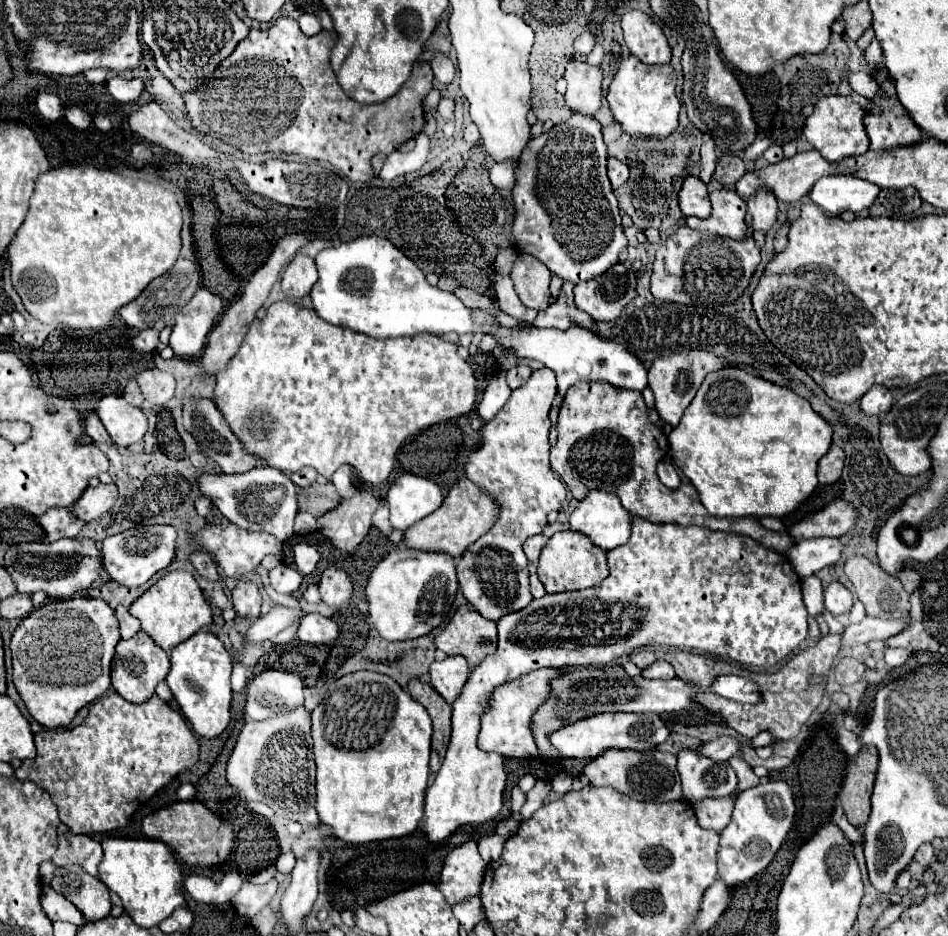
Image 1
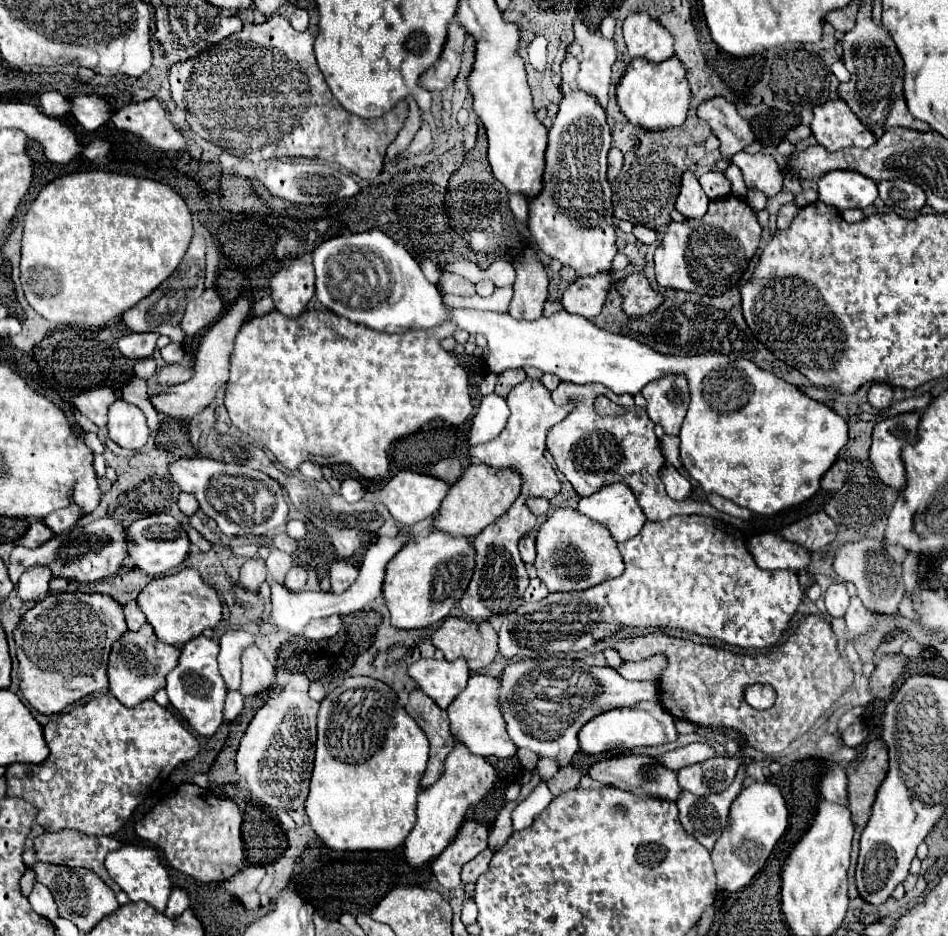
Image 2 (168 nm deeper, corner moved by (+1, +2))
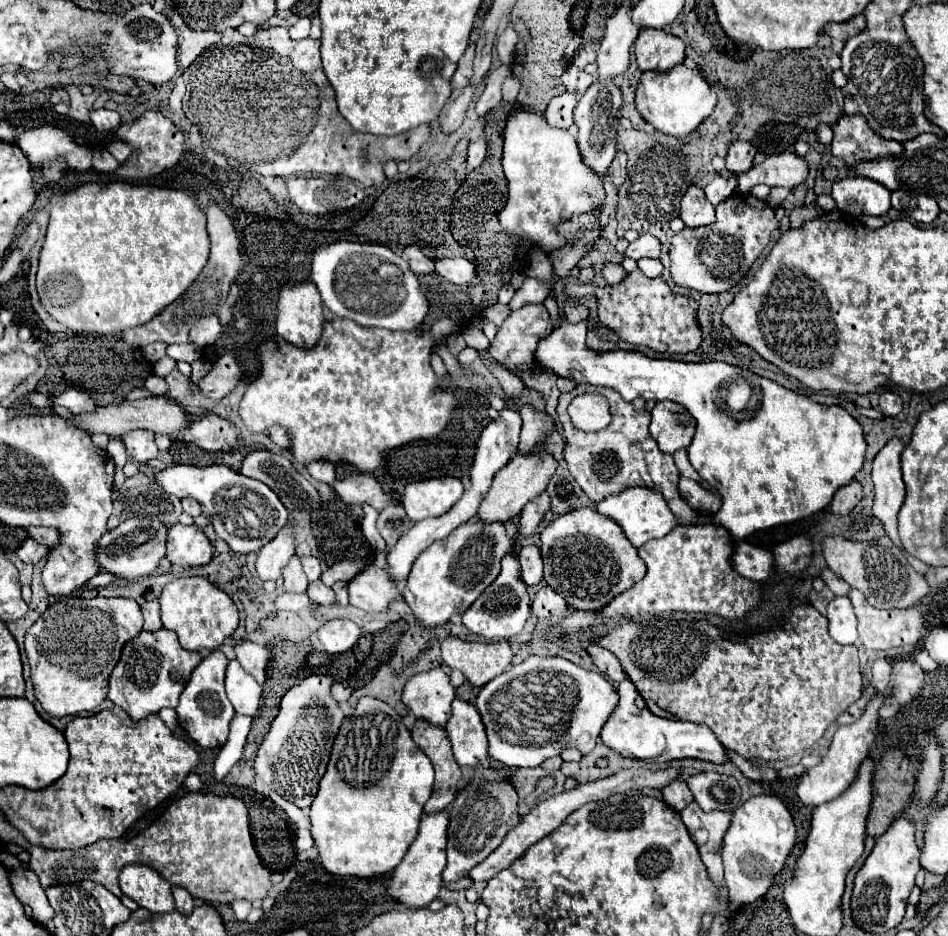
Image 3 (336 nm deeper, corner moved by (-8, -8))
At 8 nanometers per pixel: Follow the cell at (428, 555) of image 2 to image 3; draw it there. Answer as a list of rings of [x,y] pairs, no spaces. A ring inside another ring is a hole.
[[[469,521],[451,531],[451,535],[443,541],[427,547],[415,559],[407,577],[403,599],[409,603],[423,627],[445,625],[453,615],[461,615],[471,605],[471,601],[475,601],[485,591],[485,587],[495,581],[503,555],[513,553],[513,549],[515,543],[507,535],[503,523]]]

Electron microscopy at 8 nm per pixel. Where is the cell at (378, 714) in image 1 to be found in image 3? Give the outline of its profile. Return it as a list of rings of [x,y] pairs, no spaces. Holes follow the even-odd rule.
[[[373,697],[359,699],[355,713],[347,717],[339,729],[327,773],[323,775],[315,801],[309,807],[311,835],[319,849],[323,867],[333,875],[351,877],[375,877],[393,871],[417,837],[423,805],[431,791],[433,765],[413,743],[411,733],[405,729],[395,709]]]

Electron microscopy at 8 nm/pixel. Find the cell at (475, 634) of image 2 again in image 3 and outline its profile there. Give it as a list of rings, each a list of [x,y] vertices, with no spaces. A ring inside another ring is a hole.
[[[447,637],[441,651],[445,665],[461,671],[475,687],[483,687],[487,681],[501,675],[511,665],[513,657],[509,641],[505,639],[495,643],[469,643]]]

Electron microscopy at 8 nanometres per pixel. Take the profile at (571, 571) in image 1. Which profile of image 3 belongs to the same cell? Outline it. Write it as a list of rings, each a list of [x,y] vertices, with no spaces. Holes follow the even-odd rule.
[[[591,507],[569,511],[551,521],[541,531],[541,555],[547,585],[561,591],[567,605],[581,611],[601,611],[605,603],[611,603],[619,593],[641,581],[647,571],[647,565],[623,535],[623,529]]]

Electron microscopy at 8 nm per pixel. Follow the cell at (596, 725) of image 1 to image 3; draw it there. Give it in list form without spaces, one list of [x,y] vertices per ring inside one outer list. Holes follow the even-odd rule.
[[[623,679],[617,685],[617,691],[619,691],[619,703],[611,713],[611,721],[607,721],[601,731],[603,743],[613,751],[621,753],[623,757],[641,759],[649,763],[667,763],[673,759],[701,759],[721,765],[727,761],[727,749],[719,745],[719,739],[713,735],[713,731],[707,725],[673,721],[673,719],[657,717],[649,709],[637,709],[633,703],[635,685],[631,685],[631,679]]]

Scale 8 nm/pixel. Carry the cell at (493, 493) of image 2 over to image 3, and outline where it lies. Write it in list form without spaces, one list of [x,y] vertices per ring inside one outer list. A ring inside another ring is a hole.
[[[545,449],[531,451],[529,455],[515,455],[515,459],[511,459],[511,463],[507,463],[507,467],[503,467],[495,475],[493,485],[491,485],[487,497],[481,501],[477,519],[481,519],[483,523],[495,523],[495,521],[509,521],[509,519],[513,519],[517,513],[521,513],[521,509],[531,499],[535,499],[539,493],[545,491],[551,475],[555,471],[557,471],[557,461]]]

